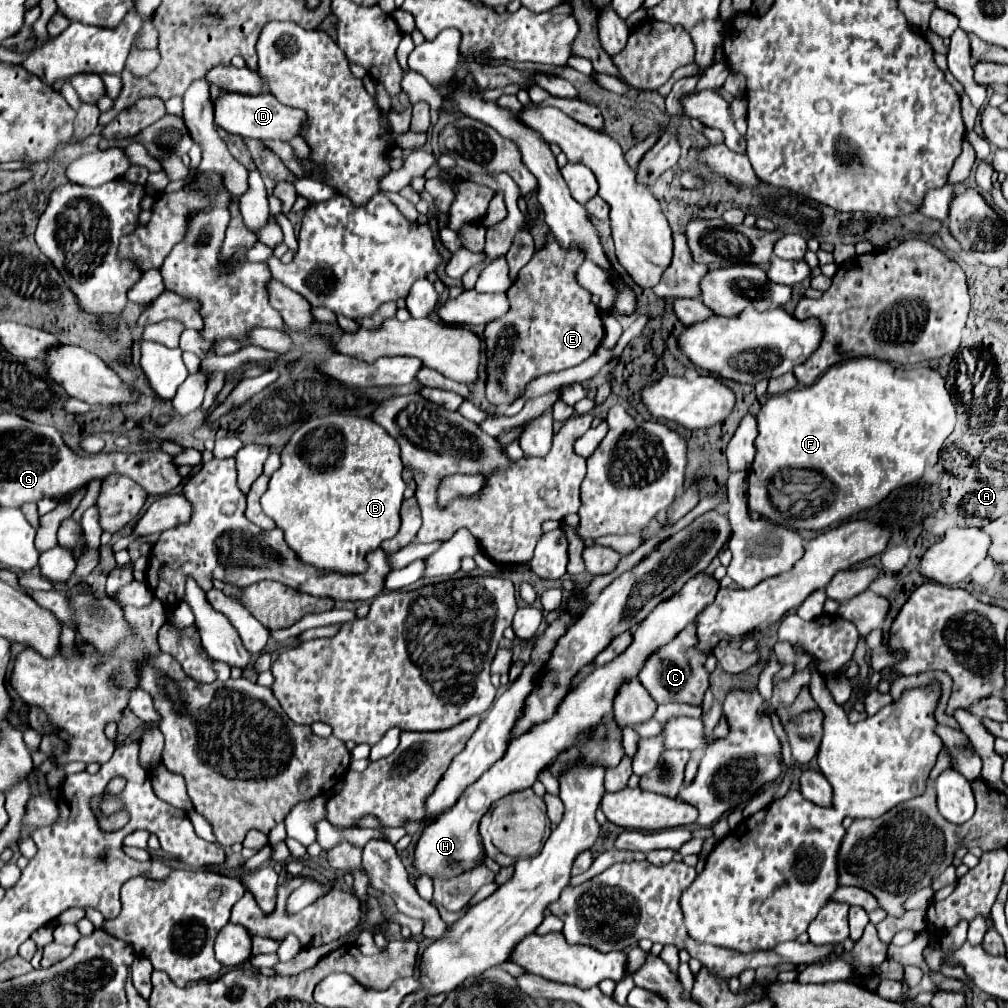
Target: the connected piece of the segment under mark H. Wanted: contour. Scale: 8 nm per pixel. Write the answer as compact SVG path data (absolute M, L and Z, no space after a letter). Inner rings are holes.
M697 574L693 580L689 580L685 584L685 588L681 588L681 592L677 592L673 598L661 602L639 624L637 632L633 634L631 646L623 654L619 654L609 664L595 668L593 674L589 674L579 686L575 686L569 692L569 696L565 696L565 700L561 702L561 708L557 710L557 714L551 720L547 720L545 724L537 724L535 728L525 732L525 736L511 740L505 756L501 760L497 760L497 764L493 764L493 768L489 768L475 784L471 784L461 794L457 804L453 808L449 808L449 812L443 812L437 820L433 820L431 824L425 826L425 830L421 832L421 838L417 840L415 850L413 850L415 868L421 874L427 874L429 878L449 880L449 878L455 878L455 876L467 872L469 868L483 864L485 848L483 848L481 834L479 834L479 820L489 810L489 806L511 792L531 788L535 778L539 776L539 772L559 752L563 752L565 748L571 748L577 742L579 734L589 732L601 720L605 720L609 714L613 714L613 700L615 700L617 692L621 690L621 686L625 682L637 678L637 674L645 666L647 658L653 652L657 652L657 648L667 646L687 624L691 624L697 618L697 614L715 600L717 590L719 590L719 582L713 576Z

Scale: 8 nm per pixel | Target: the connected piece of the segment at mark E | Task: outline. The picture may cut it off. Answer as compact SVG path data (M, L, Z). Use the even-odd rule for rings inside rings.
M557 242L545 244L527 266L523 266L517 274L517 280L507 290L511 310L487 324L485 328L485 344L487 344L487 400L495 406L509 406L527 386L527 382L535 376L557 372L571 368L585 358L589 358L597 346L601 344L605 330L601 322L601 314L597 306L591 302L591 292L581 288L575 280L577 268L583 264L583 256L577 250L563 250Z

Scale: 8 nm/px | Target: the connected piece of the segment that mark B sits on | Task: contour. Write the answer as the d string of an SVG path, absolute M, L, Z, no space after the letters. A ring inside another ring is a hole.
M329 414L329 416L321 416L321 418L311 418L307 422L303 422L295 434L291 436L291 440L285 444L283 452L281 452L281 468L271 476L269 480L269 488L267 492L261 496L261 506L263 512L275 520L277 528L281 528L285 532L285 542L301 556L301 560L305 560L307 564L313 564L317 568L325 568L329 572L349 572L349 574L357 574L357 572L365 572L367 562L365 562L365 554L379 548L383 540L393 538L399 530L399 508L401 508L401 500L403 500L403 490L405 490L405 482L401 478L401 456L399 456L399 444L385 432L385 428L381 428L377 422L373 422L371 418L363 418L363 416L347 416L347 414Z

